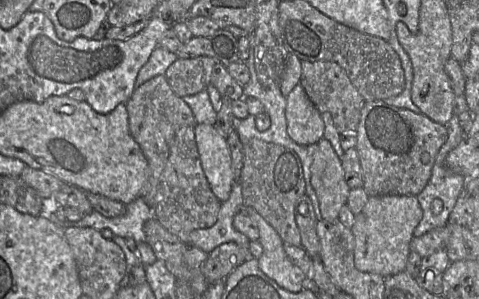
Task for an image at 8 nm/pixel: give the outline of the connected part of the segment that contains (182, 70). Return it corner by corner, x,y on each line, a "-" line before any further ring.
210,57
178,59
167,70
165,78
180,98
194,96
211,85
216,61

